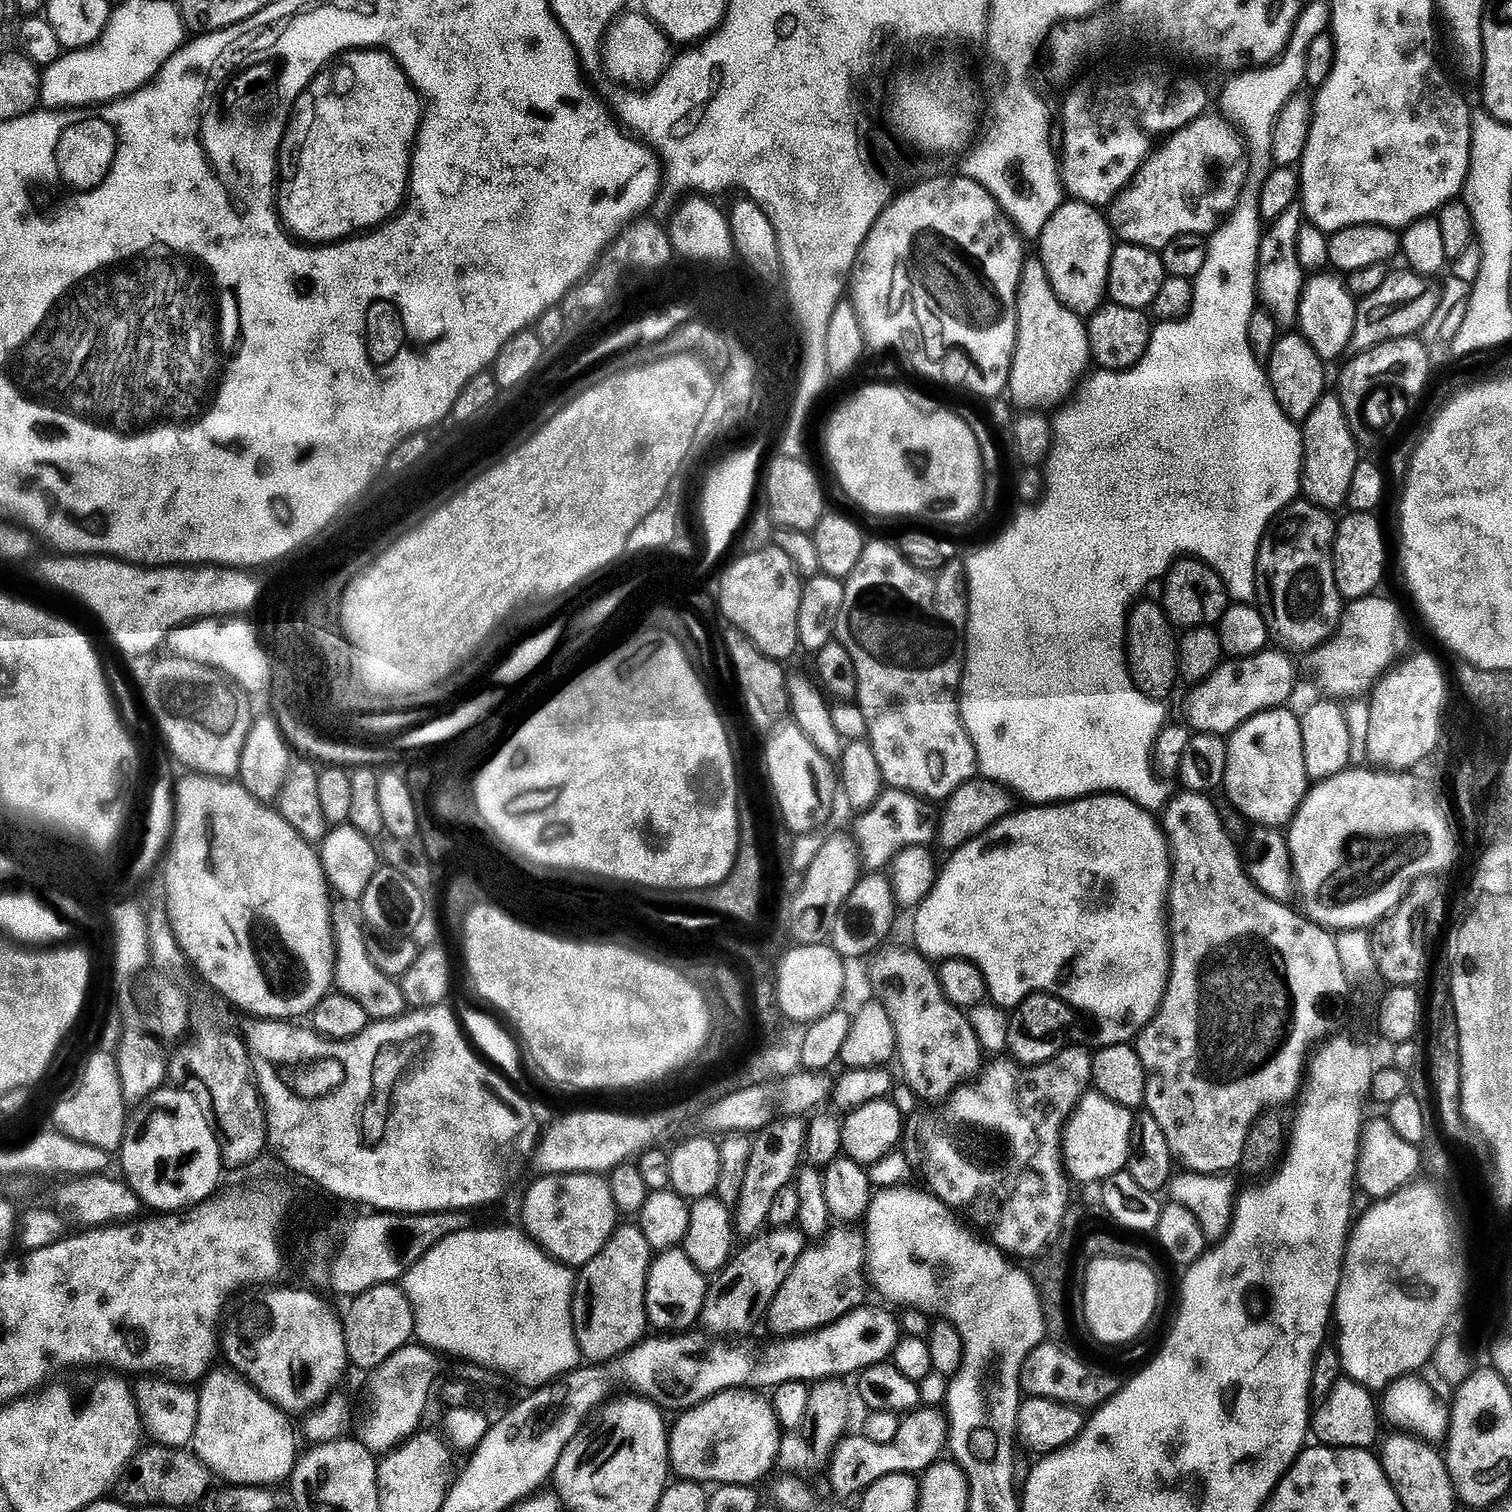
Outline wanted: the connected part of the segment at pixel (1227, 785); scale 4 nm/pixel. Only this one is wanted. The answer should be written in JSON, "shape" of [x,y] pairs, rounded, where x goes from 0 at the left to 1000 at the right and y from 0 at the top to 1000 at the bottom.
{"shape":[[[847,467],[833,471],[812,487],[812,503],[809,523],[815,532],[831,545],[839,549],[847,549],[854,546],[860,531],[866,523],[866,517],[862,497],[860,474]]]}

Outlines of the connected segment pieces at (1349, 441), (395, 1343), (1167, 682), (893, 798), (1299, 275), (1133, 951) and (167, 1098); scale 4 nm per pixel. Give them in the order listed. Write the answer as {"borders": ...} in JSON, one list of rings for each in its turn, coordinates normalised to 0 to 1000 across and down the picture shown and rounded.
{"borders":[[[[876,261],[872,269],[866,274],[861,283],[862,290],[862,311],[861,313],[861,325],[864,333],[871,336],[882,337],[889,336],[892,333],[893,316],[896,316],[897,308],[901,304],[900,297],[892,283],[892,276],[884,261]]],[[[264,849],[249,849],[246,852],[241,852],[238,856],[232,860],[230,868],[227,868],[228,887],[230,898],[233,905],[239,905],[241,909],[248,907],[253,903],[259,896],[273,888],[275,884],[275,873],[272,871],[272,862],[270,860],[270,856]]],[[[754,396],[749,399],[746,403],[746,411],[743,414],[743,427],[746,437],[746,445],[749,446],[750,454],[755,459],[758,459],[762,463],[772,464],[772,460],[777,456],[780,450],[780,433],[779,431],[779,421],[776,414],[772,411],[769,401],[760,396]]],[[[583,524],[579,532],[569,539],[571,540],[566,545],[565,556],[567,559],[571,573],[574,575],[585,575],[597,561],[616,559],[616,556],[617,558],[620,553],[620,540],[613,534],[616,534],[609,527],[604,526],[603,524]]],[[[859,137],[852,138],[847,144],[841,146],[839,154],[833,157],[833,177],[831,178],[831,195],[832,201],[845,218],[854,218],[860,211],[860,196],[862,195],[864,181],[858,173],[858,152],[861,147]]],[[[726,525],[724,526],[718,526],[716,529],[707,529],[706,530],[699,530],[695,533],[680,533],[678,537],[671,536],[669,540],[666,540],[664,542],[654,548],[653,550],[650,550],[649,553],[646,553],[644,556],[641,556],[636,561],[632,562],[629,564],[630,566],[627,569],[627,572],[621,575],[619,585],[616,587],[616,591],[608,597],[608,601],[605,601],[603,608],[603,619],[606,621],[604,624],[605,629],[609,632],[616,636],[624,636],[626,635],[640,635],[643,638],[646,638],[648,640],[649,644],[651,647],[653,651],[653,658],[655,659],[655,663],[659,667],[665,668],[674,667],[676,662],[681,658],[682,656],[698,656],[699,659],[703,660],[712,670],[718,669],[720,672],[725,674],[725,677],[728,679],[728,690],[732,692],[733,690],[745,690],[751,688],[754,682],[765,673],[765,669],[767,667],[767,663],[770,661],[770,656],[772,654],[772,644],[775,642],[775,630],[774,629],[774,611],[771,608],[771,599],[774,595],[774,585],[775,584],[775,567],[774,565],[774,556],[768,546],[766,544],[765,540],[753,534],[750,530],[745,526],[740,525]]],[[[106,718],[104,719],[103,722],[101,725],[97,726],[95,728],[96,729],[93,731],[93,733],[89,733],[89,738],[90,738],[93,741],[101,741],[98,744],[95,746],[95,749],[93,750],[91,754],[87,754],[87,753],[83,753],[79,763],[78,767],[79,767],[79,770],[82,772],[82,778],[81,780],[83,781],[85,786],[87,786],[88,788],[90,789],[91,792],[93,794],[95,794],[99,796],[101,799],[106,799],[106,802],[108,803],[116,803],[120,800],[124,800],[127,798],[128,796],[133,796],[134,794],[138,793],[144,788],[143,786],[146,783],[146,772],[147,773],[147,768],[146,767],[146,757],[144,755],[144,749],[142,748],[141,744],[139,743],[138,739],[136,737],[135,739],[135,735],[132,733],[132,730],[129,728],[128,726],[126,725],[124,722],[118,722],[116,720],[111,720],[112,718]]]]}

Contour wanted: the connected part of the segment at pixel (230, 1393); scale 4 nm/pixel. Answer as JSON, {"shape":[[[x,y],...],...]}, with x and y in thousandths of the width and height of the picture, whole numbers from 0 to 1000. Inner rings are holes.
{"shape":[[[141,907],[132,919],[131,943],[126,957],[141,977],[146,978],[146,976],[147,978],[151,979],[150,980],[151,982],[177,985],[185,979],[190,979],[197,965],[196,950],[190,942],[192,942],[191,937],[180,929],[178,926],[175,926],[163,913],[159,911],[155,907],[150,907]]]}

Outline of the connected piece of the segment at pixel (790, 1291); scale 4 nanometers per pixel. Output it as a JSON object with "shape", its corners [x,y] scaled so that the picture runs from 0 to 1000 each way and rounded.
{"shape":[[[566,813],[548,817],[542,824],[538,825],[540,826],[533,827],[526,833],[522,845],[520,845],[507,868],[508,878],[513,885],[526,885],[540,880],[572,862],[573,820],[569,815],[568,817],[563,814]]]}

